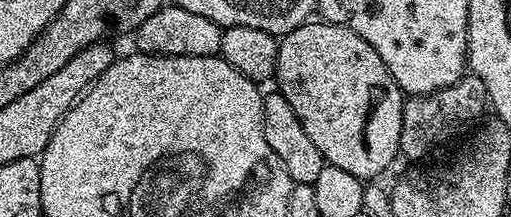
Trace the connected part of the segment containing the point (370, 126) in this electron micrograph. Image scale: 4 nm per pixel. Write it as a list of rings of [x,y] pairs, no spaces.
[[[309,22],[296,28],[282,37],[279,46],[274,84],[286,102],[294,106],[302,130],[310,134],[310,142],[314,142],[325,161],[338,166],[338,170],[346,170],[346,174],[354,174],[365,182],[380,178],[400,156],[406,96],[394,82],[390,70],[386,70],[382,58],[378,58],[378,50],[345,24],[327,22]]]

